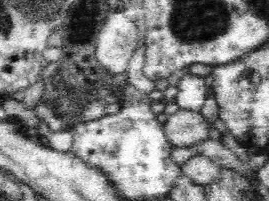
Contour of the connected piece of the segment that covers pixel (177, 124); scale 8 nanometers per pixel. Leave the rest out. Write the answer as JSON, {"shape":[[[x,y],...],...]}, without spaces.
{"shape":[[[179,109],[164,123],[165,137],[173,147],[193,147],[209,139],[212,128],[200,112]]]}

